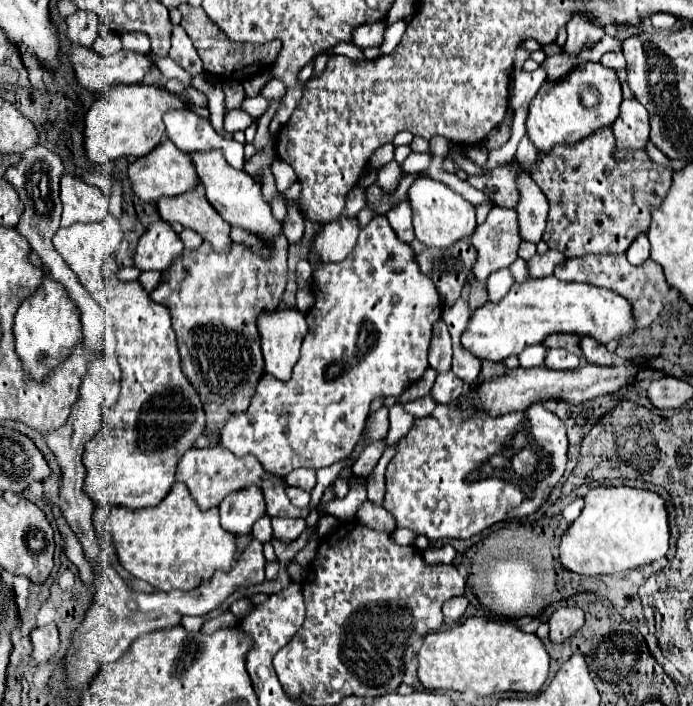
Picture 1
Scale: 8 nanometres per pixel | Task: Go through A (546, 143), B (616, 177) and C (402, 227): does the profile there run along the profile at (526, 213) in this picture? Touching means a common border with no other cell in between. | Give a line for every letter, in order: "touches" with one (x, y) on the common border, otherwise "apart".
A: apart
B: touches (545, 198)
C: apart

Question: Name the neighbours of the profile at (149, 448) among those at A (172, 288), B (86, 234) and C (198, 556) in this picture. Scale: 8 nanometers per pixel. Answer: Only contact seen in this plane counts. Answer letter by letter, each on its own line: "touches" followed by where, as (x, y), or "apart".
A: touches (180, 358)
B: touches (102, 302)
C: touches (143, 508)

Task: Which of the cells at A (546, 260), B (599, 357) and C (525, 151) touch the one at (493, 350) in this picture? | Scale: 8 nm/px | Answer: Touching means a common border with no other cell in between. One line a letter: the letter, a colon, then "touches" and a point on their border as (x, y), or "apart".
A: touches (540, 277)
B: touches (594, 338)
C: apart

